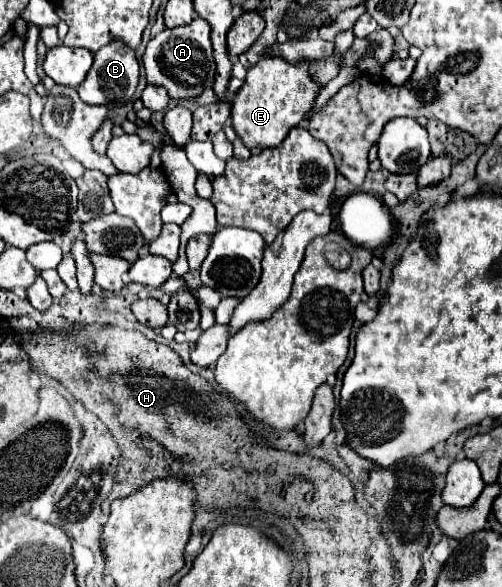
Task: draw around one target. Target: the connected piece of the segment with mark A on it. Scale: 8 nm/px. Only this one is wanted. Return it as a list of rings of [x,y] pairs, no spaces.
[[[195,17],[189,25],[177,29],[165,29],[147,43],[143,65],[147,81],[167,89],[171,99],[193,99],[199,97],[207,87],[213,87],[215,59],[211,49],[211,27],[205,19]]]

